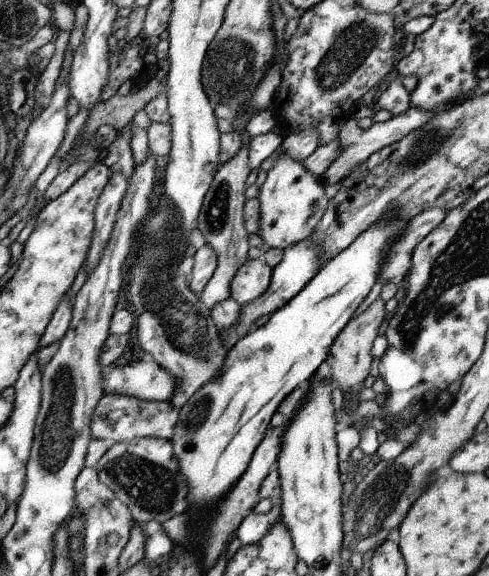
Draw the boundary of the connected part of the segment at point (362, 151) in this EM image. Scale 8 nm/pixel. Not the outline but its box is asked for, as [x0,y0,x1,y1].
[321,107,443,186]

